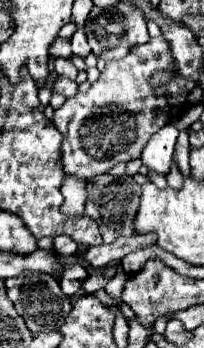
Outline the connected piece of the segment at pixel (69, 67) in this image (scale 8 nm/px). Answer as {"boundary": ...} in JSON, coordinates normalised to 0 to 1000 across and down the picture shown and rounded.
{"boundary":[[[275,170],[275,175],[265,175],[265,204],[275,204],[284,216],[333,221],[333,227],[373,227],[373,210],[382,210],[382,198],[373,198],[333,170]]]}

